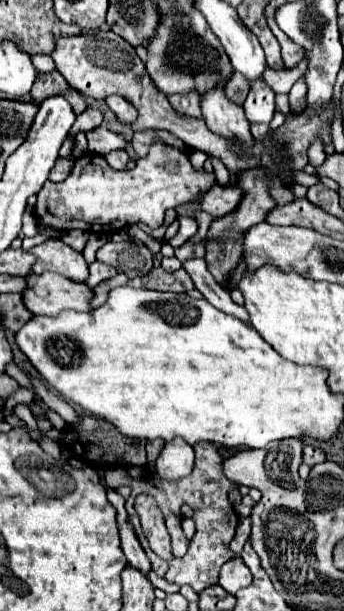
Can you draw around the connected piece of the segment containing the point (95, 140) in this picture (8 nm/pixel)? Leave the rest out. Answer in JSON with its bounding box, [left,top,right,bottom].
[88,127,126,155]

